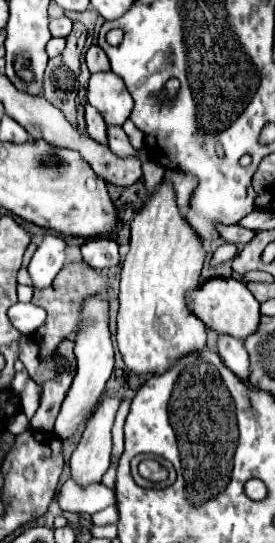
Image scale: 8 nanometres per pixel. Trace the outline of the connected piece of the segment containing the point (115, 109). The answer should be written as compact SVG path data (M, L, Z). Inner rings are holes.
M114 72L92 74L88 84L88 102L102 114L106 124L122 126L134 106L130 92Z

